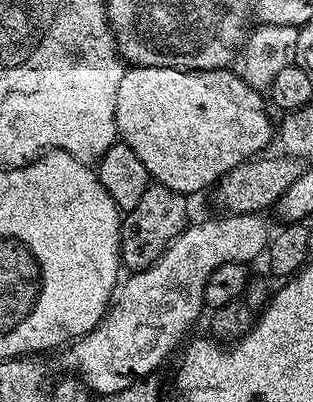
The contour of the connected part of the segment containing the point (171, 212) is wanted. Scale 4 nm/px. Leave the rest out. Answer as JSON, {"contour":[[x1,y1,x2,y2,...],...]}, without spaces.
{"contour":[[149,184,146,195,134,208,123,214,120,222,120,259,123,268,128,271,145,269,157,261,170,247,170,243,184,229,188,228,189,198,165,185]]}

